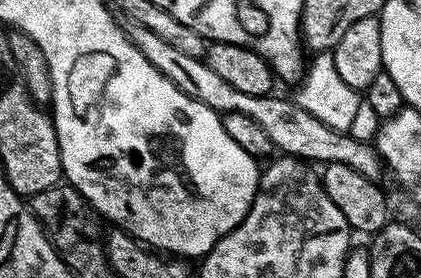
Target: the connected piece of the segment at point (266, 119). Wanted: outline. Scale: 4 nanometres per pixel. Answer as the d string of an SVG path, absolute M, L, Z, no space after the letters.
M132 23L127 28L126 34L138 49L138 53L142 53L142 57L146 57L146 61L150 61L150 65L154 65L158 73L162 73L162 77L169 79L175 87L182 89L182 93L186 93L194 101L206 105L211 111L220 115L246 113L246 117L254 117L254 121L258 121L258 125L266 129L266 134L277 152L288 157L311 161L313 164L350 165L350 169L358 169L362 177L375 180L381 178L382 160L371 142L355 139L354 136L343 131L330 128L322 121L318 121L317 117L311 116L291 98L283 99L279 93L271 95L241 93L240 90L234 89L234 85L230 85L230 81L218 77L218 73L214 73L201 56L181 53L179 49L174 49L174 45L162 41L162 37L158 37L156 33L150 33L150 29L146 29L140 23Z

